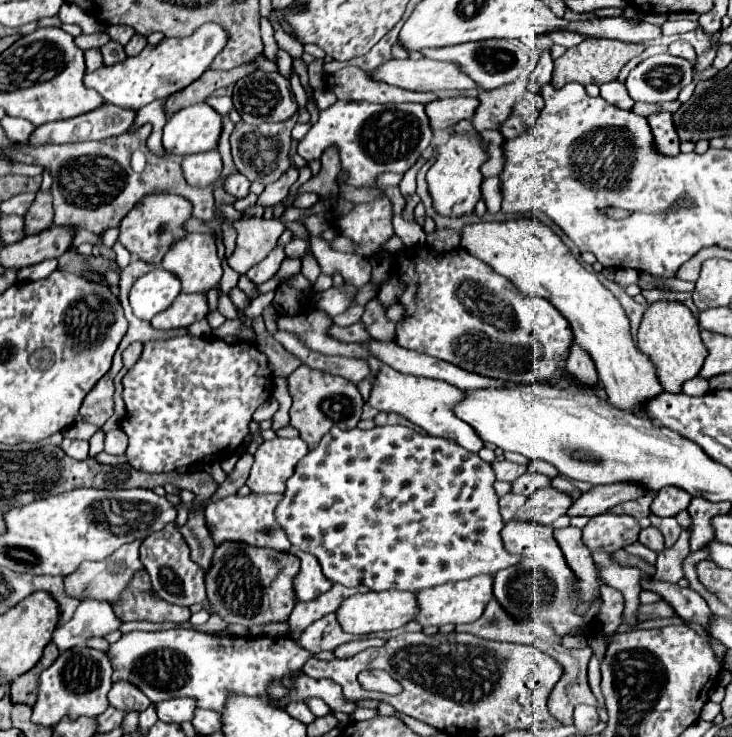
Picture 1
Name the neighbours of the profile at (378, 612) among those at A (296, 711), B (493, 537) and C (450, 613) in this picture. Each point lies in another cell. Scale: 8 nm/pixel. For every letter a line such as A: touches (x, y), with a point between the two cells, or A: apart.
A: apart
B: touches (392, 589)
C: touches (419, 606)

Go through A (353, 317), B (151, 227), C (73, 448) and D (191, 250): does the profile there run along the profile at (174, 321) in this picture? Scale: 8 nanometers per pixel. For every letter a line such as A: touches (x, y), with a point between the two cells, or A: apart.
A: apart
B: apart
C: apart
D: touches (194, 292)

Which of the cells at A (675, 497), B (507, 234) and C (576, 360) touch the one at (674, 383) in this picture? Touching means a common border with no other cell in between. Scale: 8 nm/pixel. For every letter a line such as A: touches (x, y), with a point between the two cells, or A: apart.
A: apart
B: touches (651, 364)
C: apart

